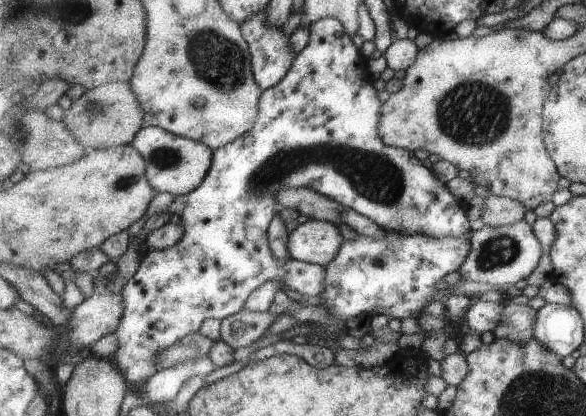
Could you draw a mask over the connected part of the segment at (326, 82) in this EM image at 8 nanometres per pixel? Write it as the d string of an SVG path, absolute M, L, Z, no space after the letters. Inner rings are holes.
M325 17L321 20L314 22L311 26L312 37L310 43L305 50L299 52L297 60L289 74L277 86L268 88L262 96L261 110L259 113L258 121L255 123L255 128L250 130L249 133L244 134L237 141L232 142L230 145L215 151L214 165L211 168L206 181L193 192L186 195L175 196L173 193L159 193L154 202L150 206L148 213L143 218L144 223L147 219L155 215L163 213L179 214L184 221L186 228L185 236L182 241L173 248L160 251L151 250L145 257L137 273L126 284L123 289L125 297L125 316L122 318L121 326L116 332L122 347L116 354L115 362L117 366L127 375L130 382L130 388L143 386L149 382L155 374L160 370L158 364L160 363L160 356L170 347L176 345L176 342L182 341L186 336L193 333L198 333L201 330L202 324L207 319L221 319L225 320L228 316L236 315L245 309L247 301L251 295L261 288L269 280L276 280L283 282L292 290L297 290L304 296L320 296L322 292L328 287L326 280L328 277L328 270L326 266L320 264L313 264L307 261L298 261L293 259L289 263L281 263L280 259L276 257L270 243L270 226L276 217L276 214L281 210L278 206L278 192L287 187L307 187L326 194L329 198L341 201L347 208L355 209L358 213L364 214L372 218L378 225L381 225L388 232L399 232L407 235L429 235L430 237L445 238L445 237L464 237L471 228L471 220L467 214L467 204L463 203L460 198L457 198L453 191L449 188L448 183L444 183L435 173L433 168L429 169L423 160L415 154L415 151L407 150L406 148L394 147L388 145L386 140L380 133L382 126L382 114L384 103L379 98L379 89L373 86L367 80L359 80L359 78L369 78L369 70L367 69L368 59L361 54L361 49L357 48L357 44L353 42L353 37L346 30L343 21L337 17Z

